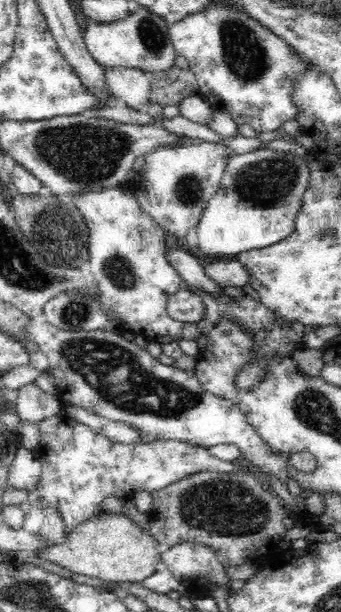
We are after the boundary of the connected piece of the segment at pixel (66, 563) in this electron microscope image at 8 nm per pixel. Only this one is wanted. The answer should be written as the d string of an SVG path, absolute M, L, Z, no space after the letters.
M103 513L100 516L93 516L92 519L85 520L84 523L74 527L62 544L53 545L48 549L40 549L40 551L37 551L37 556L69 570L70 573L96 577L96 579L102 579L106 583L122 583L122 581L141 583L154 575L156 567L160 565L161 555L156 550L158 544L159 542L156 541L153 533L142 531L126 515Z

